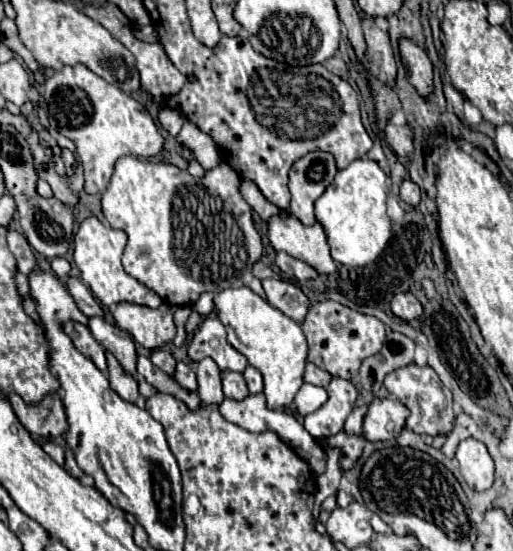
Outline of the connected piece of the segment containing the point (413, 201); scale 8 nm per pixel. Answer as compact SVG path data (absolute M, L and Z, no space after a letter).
M404 179L402 185L400 185L400 197L402 201L406 201L408 205L418 205L420 203L420 187L410 181L410 179Z

